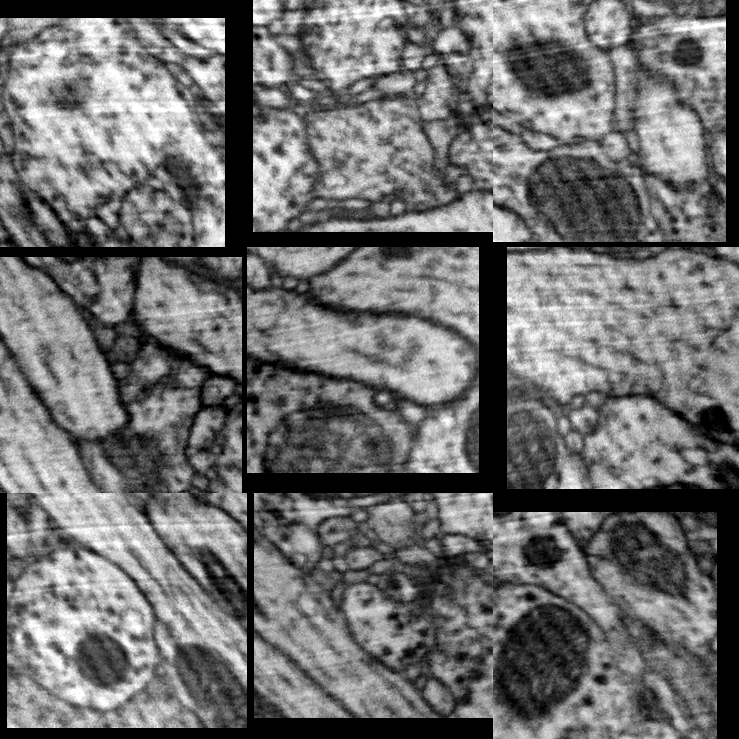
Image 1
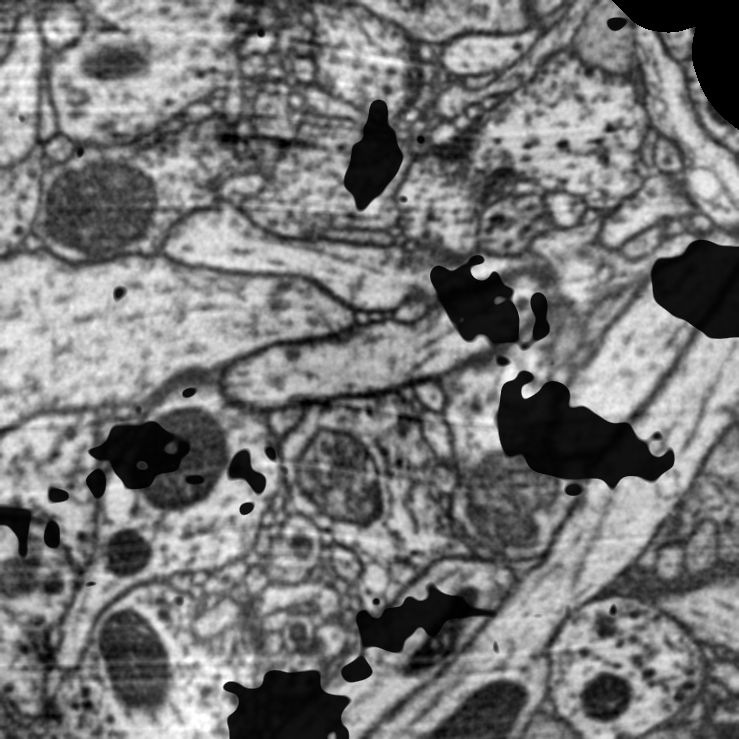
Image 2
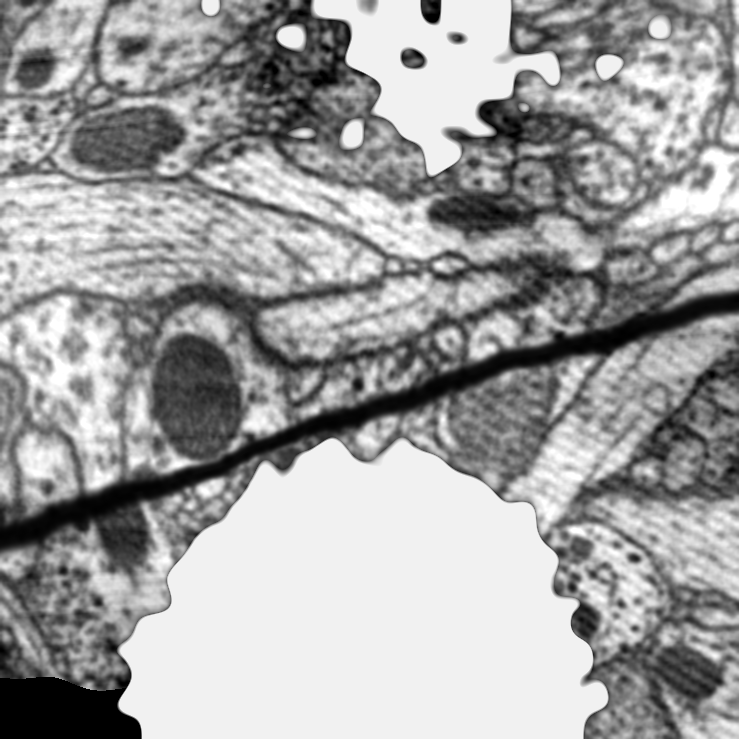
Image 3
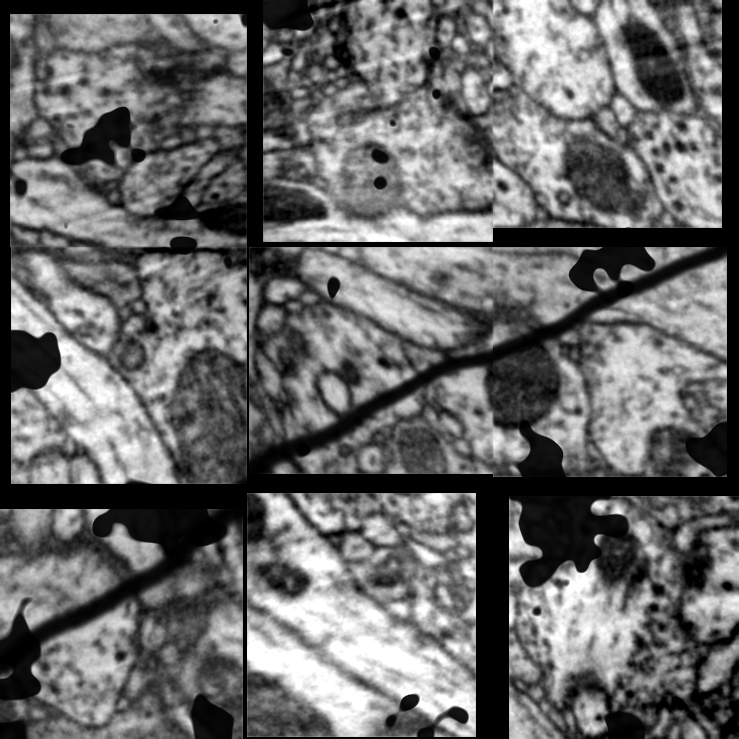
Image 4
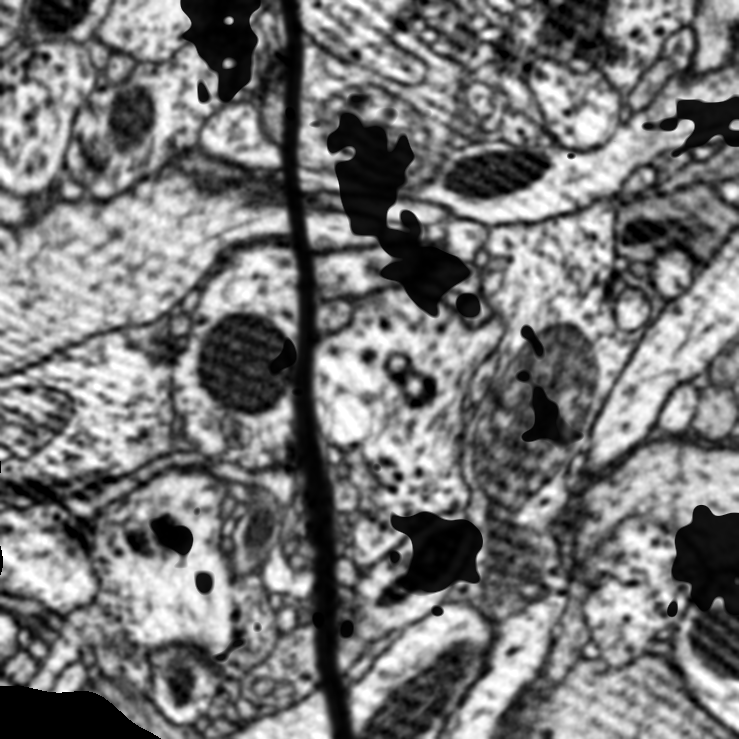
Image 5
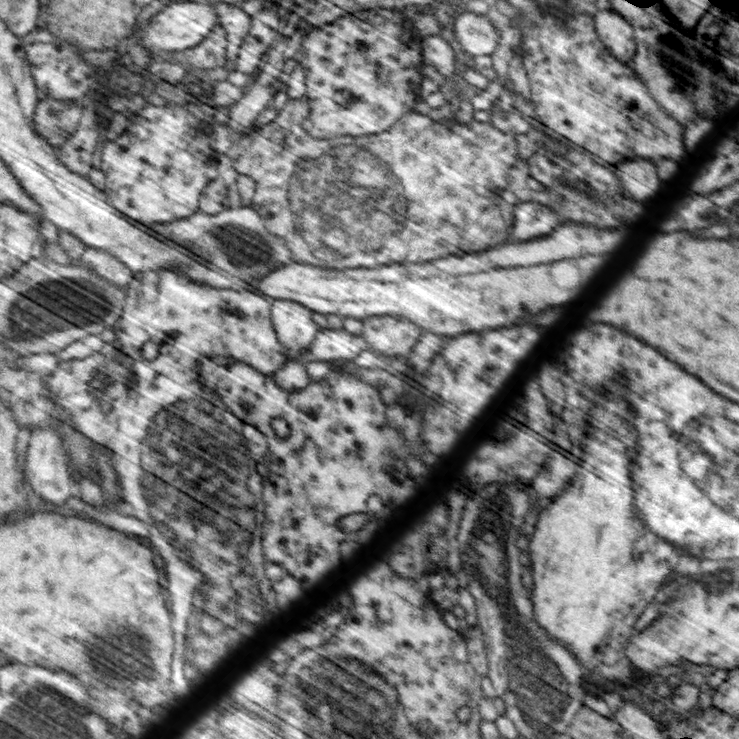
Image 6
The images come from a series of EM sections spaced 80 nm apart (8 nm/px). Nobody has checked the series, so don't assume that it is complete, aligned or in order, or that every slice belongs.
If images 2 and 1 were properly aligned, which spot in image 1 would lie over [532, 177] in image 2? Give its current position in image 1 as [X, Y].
[140, 170]

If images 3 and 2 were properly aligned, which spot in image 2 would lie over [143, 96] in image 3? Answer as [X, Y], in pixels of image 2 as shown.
[102, 157]

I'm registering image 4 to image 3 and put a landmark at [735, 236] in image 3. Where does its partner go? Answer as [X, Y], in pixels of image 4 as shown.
[18, 233]

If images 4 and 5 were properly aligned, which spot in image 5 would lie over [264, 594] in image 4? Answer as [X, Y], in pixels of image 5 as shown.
[418, 605]

